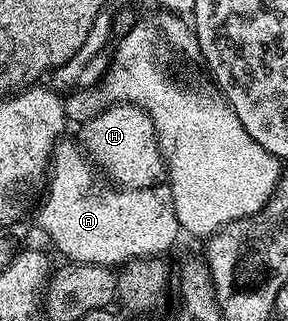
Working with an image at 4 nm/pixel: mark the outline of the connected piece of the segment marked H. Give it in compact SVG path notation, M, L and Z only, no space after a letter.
M115 104L105 109L97 118L82 125L80 132L84 151L93 157L101 172L107 172L114 185L143 189L152 188L162 181L165 174L163 156L156 144L152 120L139 107L132 104Z

